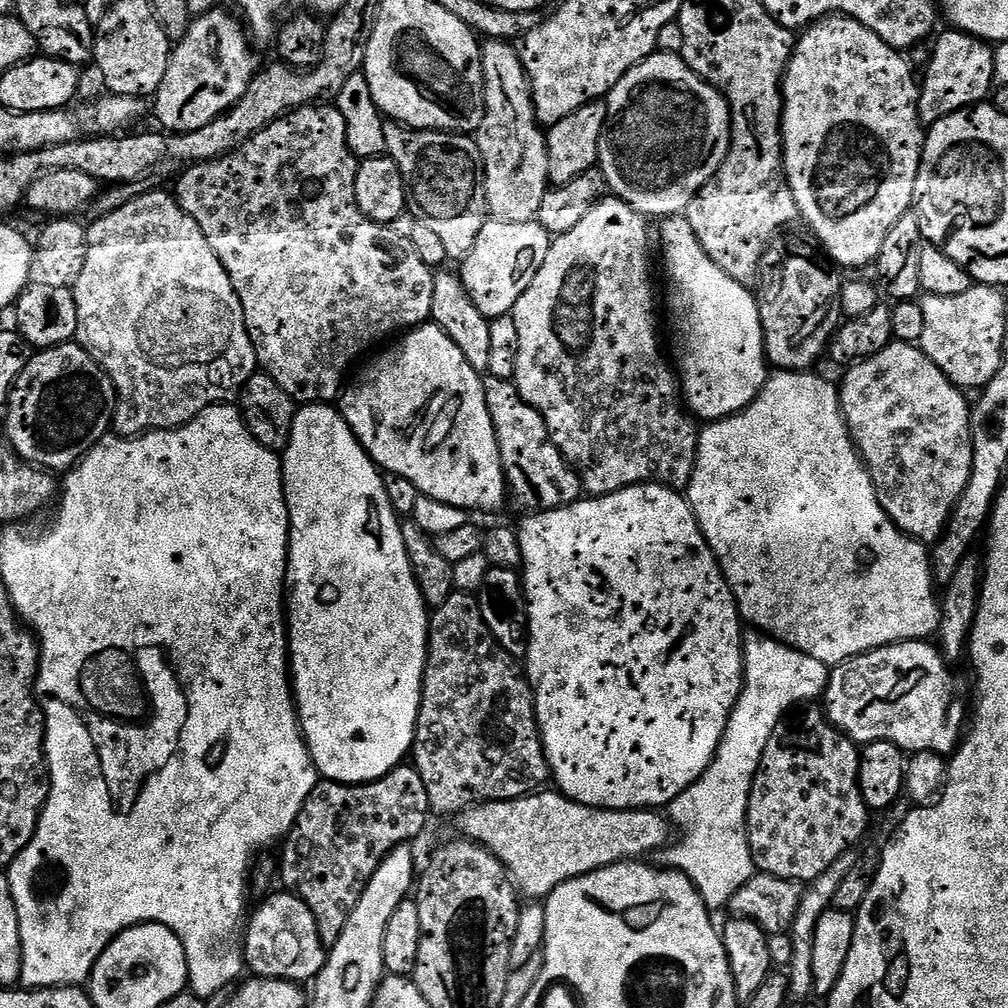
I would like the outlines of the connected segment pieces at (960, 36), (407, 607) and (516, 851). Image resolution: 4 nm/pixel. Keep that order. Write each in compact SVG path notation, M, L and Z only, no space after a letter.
M947 30L940 36L940 68L932 68L922 80L921 115L930 122L981 103L995 81L997 50L991 43L968 32Z
M306 404L297 411L294 418L294 426L290 434L288 448L282 453L282 463L284 465L284 493L286 494L286 506L288 507L288 578L286 581L286 631L288 634L288 654L290 657L290 679L292 681L292 691L296 698L296 711L300 713L300 730L308 741L308 749L312 755L313 762L316 763L317 773L325 781L337 784L369 784L372 780L380 780L388 772L401 767L403 756L407 757L412 750L412 741L416 739L416 723L420 713L420 699L422 698L422 686L424 685L424 667L428 664L428 626L430 623L430 609L424 603L422 594L418 590L418 582L412 573L412 563L408 557L408 541L406 532L400 529L401 517L390 506L390 498L386 498L386 486L381 469L375 460L369 456L368 451L360 445L360 441L352 433L352 427L345 422L343 415L336 412L328 404Z
M541 790L517 800L489 800L483 804L473 804L465 812L459 813L461 837L483 844L504 864L519 895L532 902L540 902L548 897L558 886L579 876L602 870L619 860L644 858L655 848L663 849L669 843L670 824L659 811L633 810L619 812L609 808L591 808L579 804L559 791Z

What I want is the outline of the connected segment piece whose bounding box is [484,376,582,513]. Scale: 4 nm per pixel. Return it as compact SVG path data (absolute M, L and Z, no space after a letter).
M488 376L484 380L484 393L496 431L506 488L511 499L513 496L522 507L528 508L524 510L529 513L549 512L581 499L580 475L566 462L558 446L554 446L542 414L538 414L534 406L521 398L515 383L512 380Z

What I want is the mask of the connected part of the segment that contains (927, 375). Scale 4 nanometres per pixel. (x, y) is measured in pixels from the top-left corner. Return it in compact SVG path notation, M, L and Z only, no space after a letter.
M915 343L888 344L878 354L855 361L845 372L848 373L844 376L844 384L839 385L840 408L848 423L852 443L876 483L882 510L907 536L921 542L939 540L970 482L974 466L970 400L964 397L967 395L948 373L942 371Z

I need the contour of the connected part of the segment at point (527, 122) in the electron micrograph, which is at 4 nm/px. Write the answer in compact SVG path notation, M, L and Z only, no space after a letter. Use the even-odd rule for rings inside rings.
M502 40L487 41L482 48L484 53L484 121L474 133L474 139L484 158L484 189L488 199L489 213L497 220L506 222L526 222L536 219L538 206L548 193L548 142L546 132L538 123L536 108L532 104L530 81L520 61L515 47Z

